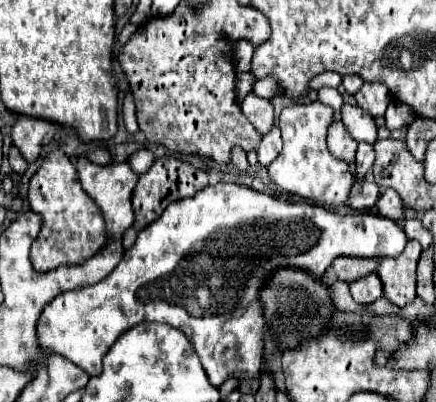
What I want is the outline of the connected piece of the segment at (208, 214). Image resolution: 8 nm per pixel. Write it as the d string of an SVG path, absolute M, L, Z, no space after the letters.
M218 182L218 184L210 184L208 188L200 190L196 196L190 196L190 206L168 206L168 210L164 210L164 214L148 224L136 238L134 246L130 250L124 252L120 264L116 266L116 270L112 270L112 274L108 274L108 278L84 286L84 288L76 288L76 290L68 290L58 294L50 304L46 304L40 320L38 320L38 334L42 340L42 346L48 352L56 352L64 358L68 358L70 362L74 362L76 366L80 366L82 370L86 370L90 376L98 376L102 372L102 356L110 350L110 346L116 342L116 338L126 332L128 328L140 324L140 322L164 322L172 328L180 328L186 338L192 342L202 368L210 380L212 386L220 386L224 380L228 378L258 378L260 370L262 370L262 328L264 328L264 318L262 318L262 302L258 300L258 290L264 284L264 280L278 268L278 266L296 266L296 268L304 268L308 272L312 272L314 276L322 276L326 272L326 268L332 264L334 258L338 256L362 256L362 258L386 258L386 256L398 256L404 250L406 244L406 234L404 230L390 218L384 216L374 216L374 214L336 214L336 212L328 212L322 206L312 206L312 204L290 204L290 202L280 202L268 194L256 192L248 186L240 186L240 184L226 184L226 182Z

